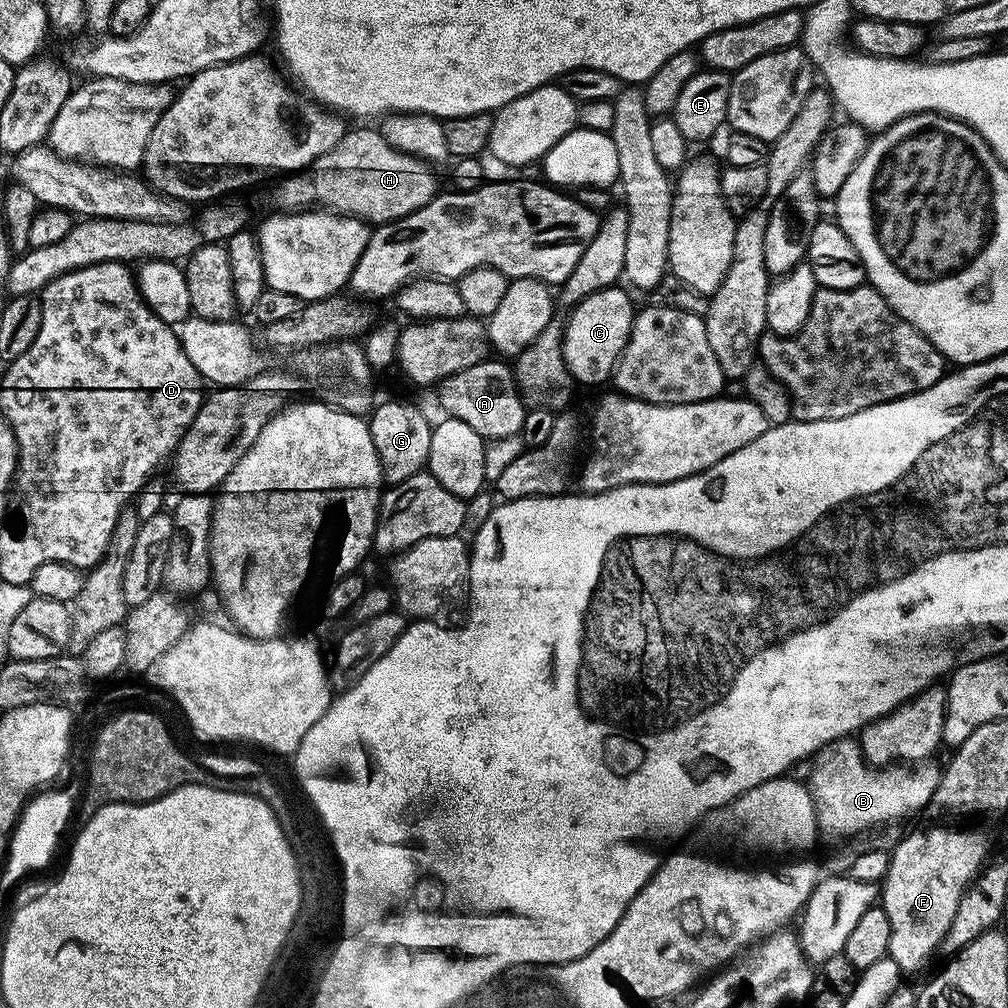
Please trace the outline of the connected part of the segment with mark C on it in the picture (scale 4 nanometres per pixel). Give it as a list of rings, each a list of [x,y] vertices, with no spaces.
[[[620,286],[603,288],[594,294],[590,294],[585,300],[579,300],[571,309],[572,312],[568,316],[568,321],[562,324],[562,339],[560,349],[562,350],[562,358],[571,379],[578,385],[580,384],[600,384],[611,377],[614,366],[618,362],[618,358],[622,354],[622,350],[630,336],[632,329],[632,318],[634,315],[634,307],[632,308],[632,300],[626,293],[620,289]]]

